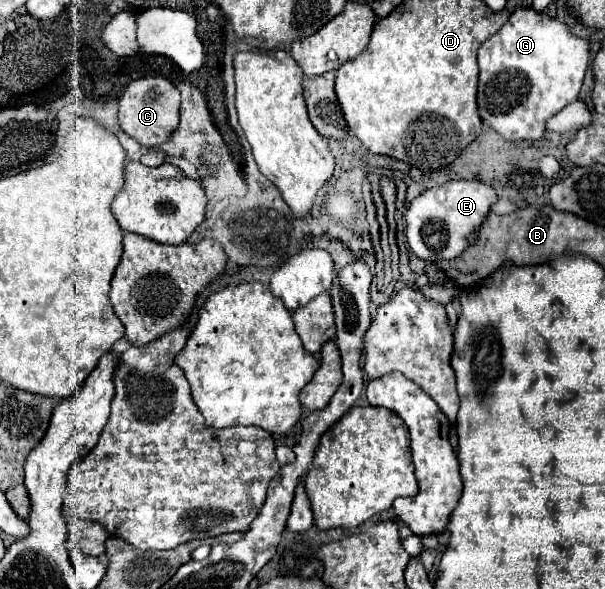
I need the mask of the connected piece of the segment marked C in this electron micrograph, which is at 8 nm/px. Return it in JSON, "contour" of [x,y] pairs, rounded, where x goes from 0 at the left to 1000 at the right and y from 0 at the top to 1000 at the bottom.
{"contour":[[[269,131],[226,134],[207,151],[203,165],[197,168],[197,212],[213,233],[220,233],[236,250],[266,246],[283,233],[283,226],[296,212],[296,175],[299,158],[279,134]]]}

